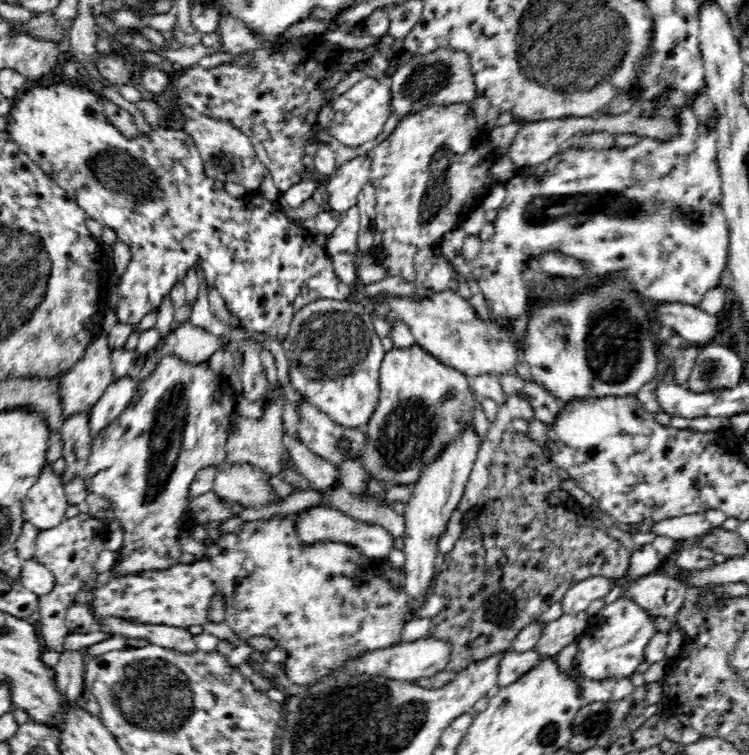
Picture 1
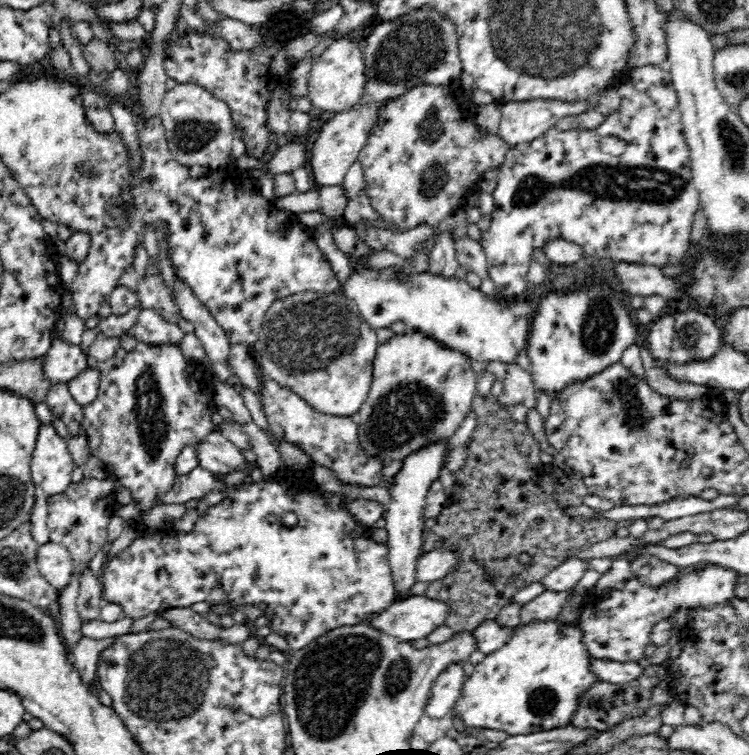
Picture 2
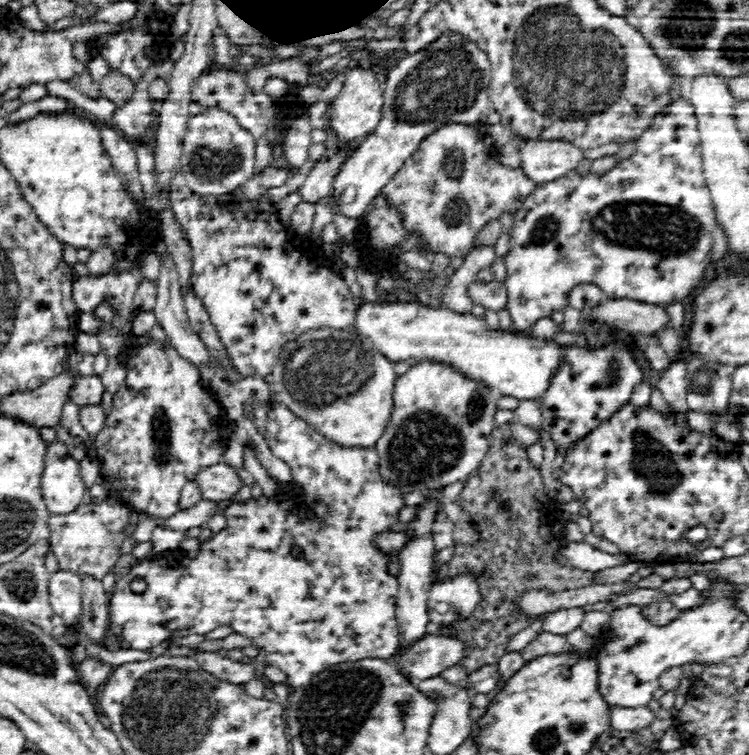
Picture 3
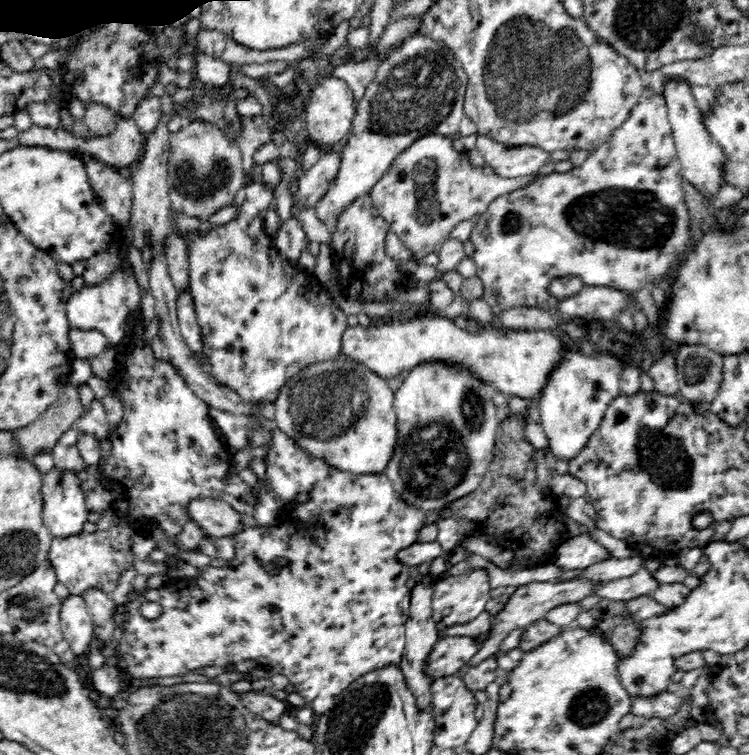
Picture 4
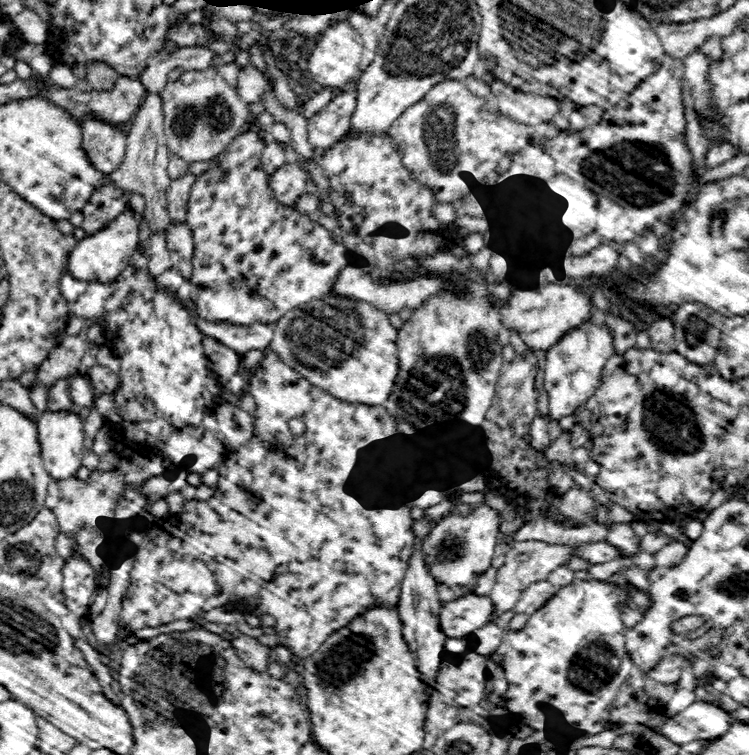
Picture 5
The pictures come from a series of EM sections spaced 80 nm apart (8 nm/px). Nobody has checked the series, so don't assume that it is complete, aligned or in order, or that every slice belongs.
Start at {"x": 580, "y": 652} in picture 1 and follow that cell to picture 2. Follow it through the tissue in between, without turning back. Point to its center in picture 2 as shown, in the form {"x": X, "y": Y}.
{"x": 617, "y": 614}

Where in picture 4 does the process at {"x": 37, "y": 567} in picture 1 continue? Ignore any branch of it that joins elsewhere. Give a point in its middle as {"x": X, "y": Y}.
{"x": 77, "y": 626}

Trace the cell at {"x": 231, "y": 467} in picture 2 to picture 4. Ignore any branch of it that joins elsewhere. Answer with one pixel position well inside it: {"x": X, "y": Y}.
{"x": 220, "y": 520}

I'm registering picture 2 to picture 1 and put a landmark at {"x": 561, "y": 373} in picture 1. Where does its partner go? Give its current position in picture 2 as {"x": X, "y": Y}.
{"x": 553, "y": 353}

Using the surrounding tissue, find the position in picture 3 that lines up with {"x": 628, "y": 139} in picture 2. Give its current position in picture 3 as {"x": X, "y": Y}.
{"x": 647, "y": 182}

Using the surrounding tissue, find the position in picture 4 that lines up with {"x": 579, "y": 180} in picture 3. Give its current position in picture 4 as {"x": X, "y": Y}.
{"x": 547, "y": 178}

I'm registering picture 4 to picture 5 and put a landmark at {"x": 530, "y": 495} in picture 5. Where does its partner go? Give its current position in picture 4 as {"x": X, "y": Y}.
{"x": 533, "y": 542}

